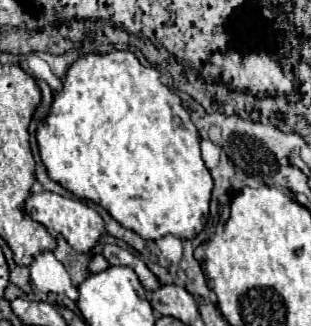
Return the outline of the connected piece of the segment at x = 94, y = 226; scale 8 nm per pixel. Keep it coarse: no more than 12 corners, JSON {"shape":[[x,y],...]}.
{"shape":[[32,193],[26,213],[88,253],[104,221],[82,199]]}

